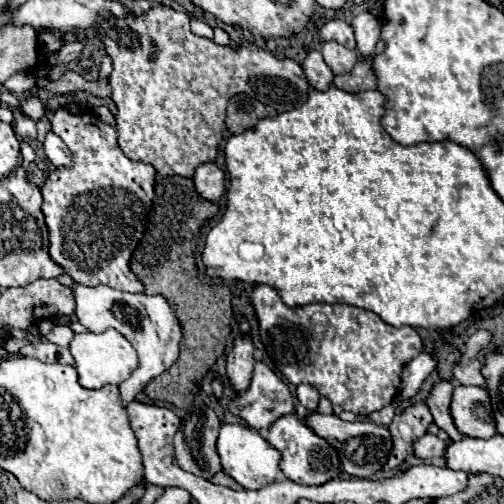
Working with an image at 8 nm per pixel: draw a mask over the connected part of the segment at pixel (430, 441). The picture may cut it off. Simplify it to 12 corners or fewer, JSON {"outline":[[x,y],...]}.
{"outline":[[425,434],[413,444],[417,458],[441,458],[447,442]]}

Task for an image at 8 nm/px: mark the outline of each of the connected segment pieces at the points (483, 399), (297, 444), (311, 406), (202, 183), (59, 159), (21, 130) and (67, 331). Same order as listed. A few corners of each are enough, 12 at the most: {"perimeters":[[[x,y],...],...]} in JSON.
{"perimeters":[[[455,386],[451,414],[471,438],[495,436],[491,398]],[[297,414],[273,422],[267,442],[281,470],[319,486],[343,474],[339,454]],[[311,384],[297,386],[297,398],[315,412],[321,396]],[[215,162],[195,170],[197,192],[217,202],[225,192],[225,172]],[[53,132],[43,146],[55,168],[71,168],[71,150]],[[13,108],[15,132],[37,142],[35,120]],[[65,324],[49,332],[47,340],[59,346],[71,344],[75,332]]]}

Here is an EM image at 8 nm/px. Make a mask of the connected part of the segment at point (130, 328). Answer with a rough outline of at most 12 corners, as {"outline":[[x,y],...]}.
{"outline":[[77,286],[89,332],[115,328],[143,372],[119,386],[125,406],[179,358],[183,336],[163,296]]}

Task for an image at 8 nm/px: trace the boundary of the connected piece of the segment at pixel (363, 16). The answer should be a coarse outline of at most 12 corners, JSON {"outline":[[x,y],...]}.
{"outline":[[371,12],[353,18],[357,52],[375,54],[381,18]]}

